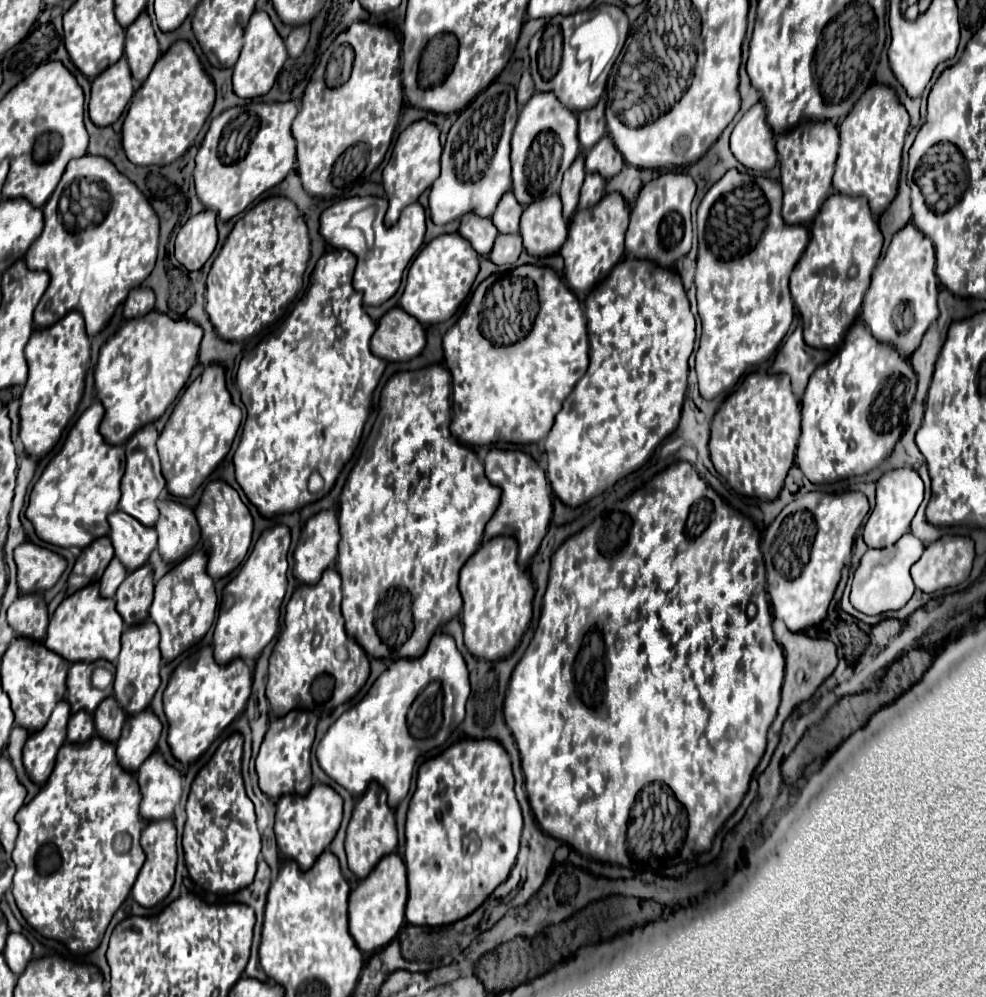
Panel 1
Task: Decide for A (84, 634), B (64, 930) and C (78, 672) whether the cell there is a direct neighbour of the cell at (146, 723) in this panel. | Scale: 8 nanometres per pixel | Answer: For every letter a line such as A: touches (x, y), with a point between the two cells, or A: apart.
A: apart
B: touches (120, 763)
C: apart

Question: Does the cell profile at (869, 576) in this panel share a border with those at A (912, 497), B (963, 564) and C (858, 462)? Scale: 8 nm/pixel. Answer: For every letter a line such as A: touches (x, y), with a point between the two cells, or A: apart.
A: touches (890, 545)
B: touches (912, 566)
C: apart

